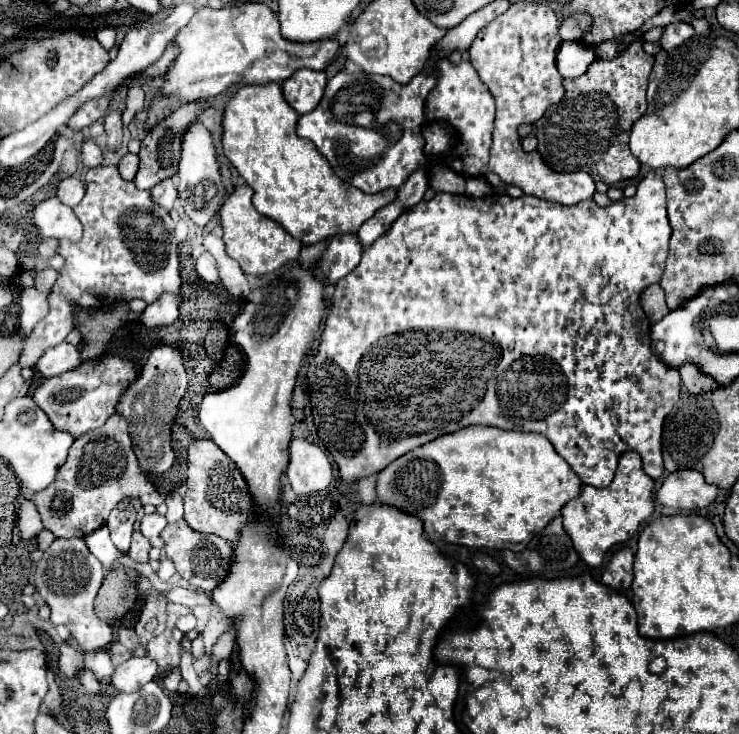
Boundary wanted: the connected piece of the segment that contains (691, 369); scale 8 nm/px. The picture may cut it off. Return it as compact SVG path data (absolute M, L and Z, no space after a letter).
M692 363L682 365L678 371L680 371L680 377L682 377L682 383L686 385L686 389L688 389L690 393L706 393L706 391L714 391L714 389L718 387L718 383L716 383L712 377L704 375L704 373L702 373L696 365L692 365Z

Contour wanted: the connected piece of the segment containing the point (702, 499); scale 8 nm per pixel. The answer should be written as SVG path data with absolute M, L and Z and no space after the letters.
M684 469L670 473L664 479L662 487L656 493L656 499L664 507L690 513L708 507L716 499L716 495L718 495L718 487L708 485L704 481L704 475L700 475L694 469Z

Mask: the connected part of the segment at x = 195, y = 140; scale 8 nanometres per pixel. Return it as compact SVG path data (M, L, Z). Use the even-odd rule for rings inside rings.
M192 121L184 131L178 181L210 181L210 187L224 187L216 163L212 135L200 121Z

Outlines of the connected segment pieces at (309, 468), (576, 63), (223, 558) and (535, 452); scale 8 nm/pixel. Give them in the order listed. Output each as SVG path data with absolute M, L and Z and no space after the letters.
M292 439L286 475L298 495L322 491L332 481L332 465L318 445L306 439Z
M564 41L556 57L558 71L568 79L582 75L594 59L594 47L588 47L582 41Z
M184 519L168 523L162 531L162 539L166 543L166 547L164 547L166 557L174 561L176 571L196 589L210 593L224 579L228 565L230 565L230 557L232 557L232 543L230 541L224 541L216 535L196 533L188 527L188 523Z
M466 427L442 435L408 455L392 461L376 481L378 501L394 505L404 513L416 515L424 523L424 535L430 541L448 541L474 549L510 549L524 551L530 539L540 533L560 509L580 495L582 481L568 463L554 451L552 443L538 433L504 431L494 427Z

